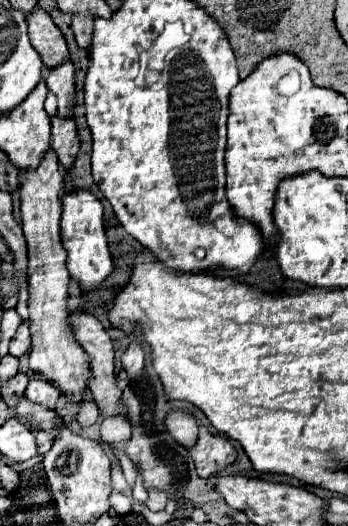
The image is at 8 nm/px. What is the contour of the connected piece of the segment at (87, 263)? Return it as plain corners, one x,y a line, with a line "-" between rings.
87,190
63,194
63,216
61,216
61,240
67,250
67,268
71,280
83,292
97,288
113,272
113,260
107,246
103,226
103,204

